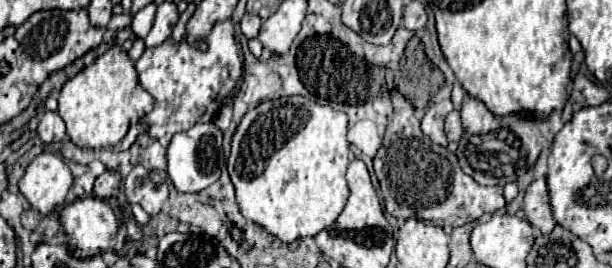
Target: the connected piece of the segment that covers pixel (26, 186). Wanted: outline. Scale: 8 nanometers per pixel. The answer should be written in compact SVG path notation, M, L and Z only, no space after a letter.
M43 152L29 166L19 182L21 194L41 214L53 214L65 204L65 196L73 186L69 166L55 154Z

